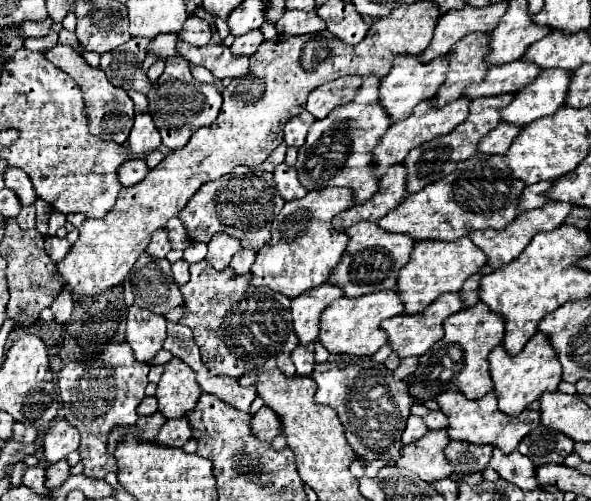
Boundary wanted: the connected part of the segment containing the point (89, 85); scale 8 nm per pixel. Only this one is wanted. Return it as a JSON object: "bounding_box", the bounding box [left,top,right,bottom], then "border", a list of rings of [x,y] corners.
{"bounding_box":[45,43,133,143],"border":[[[57,43],[55,47],[47,49],[45,51],[45,57],[57,65],[59,69],[63,69],[65,73],[69,73],[75,83],[79,85],[81,93],[83,93],[83,99],[85,99],[85,109],[87,109],[87,125],[89,125],[89,131],[103,139],[103,141],[115,141],[115,143],[125,143],[127,137],[129,137],[129,131],[133,127],[133,101],[129,99],[129,95],[119,89],[119,87],[113,87],[105,73],[99,69],[99,67],[91,67],[87,65],[87,61],[75,51],[71,49],[69,45],[61,45]]]}

